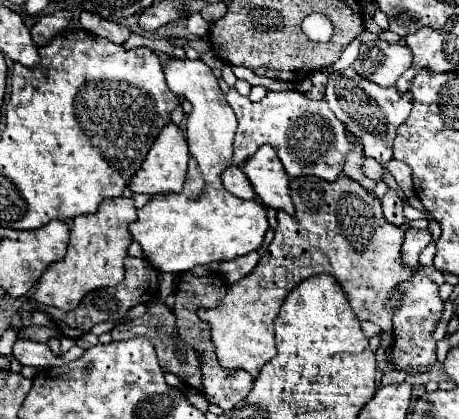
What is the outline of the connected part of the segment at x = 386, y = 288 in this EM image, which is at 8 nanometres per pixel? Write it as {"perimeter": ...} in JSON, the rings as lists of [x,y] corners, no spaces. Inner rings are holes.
{"perimeter":[[[311,175],[309,177],[297,177],[291,181],[291,199],[295,203],[295,215],[289,215],[285,211],[277,211],[275,237],[273,237],[267,253],[259,259],[253,273],[249,273],[247,277],[233,283],[229,287],[227,295],[223,297],[223,301],[215,309],[199,309],[197,311],[197,315],[203,321],[211,323],[211,341],[215,345],[215,353],[217,353],[219,363],[227,369],[245,369],[253,377],[257,377],[261,367],[277,353],[275,351],[273,319],[279,313],[283,297],[303,279],[325,271],[325,273],[335,275],[341,281],[343,289],[347,291],[349,303],[351,303],[355,315],[359,317],[359,321],[367,319],[367,321],[373,321],[375,325],[381,327],[383,345],[375,353],[377,365],[383,373],[393,371],[395,367],[391,359],[392,346],[386,345],[393,345],[394,341],[391,332],[392,315],[401,300],[398,286],[401,281],[407,281],[409,275],[413,275],[411,269],[403,269],[403,263],[399,257],[401,241],[403,241],[401,229],[385,221],[385,217],[381,213],[381,203],[377,201],[375,195],[371,191],[365,191],[357,181],[353,181],[349,177],[339,177],[333,183],[323,181],[319,177],[311,177]],[[388,299],[395,301],[395,306],[392,309],[387,309],[386,301]]]}

